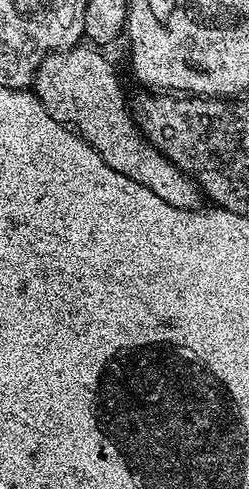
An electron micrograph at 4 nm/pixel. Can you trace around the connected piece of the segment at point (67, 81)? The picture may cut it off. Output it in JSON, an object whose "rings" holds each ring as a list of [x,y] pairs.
{"rings":[[[86,43],[49,53],[36,71],[33,92],[42,100],[42,106],[48,111],[48,115],[81,133],[86,142],[102,156],[104,163],[108,163],[108,167],[148,187],[172,207],[199,208],[198,186],[138,129],[128,97],[126,101],[126,93],[118,82],[118,73],[114,70],[113,63],[102,53],[105,52]]]}

